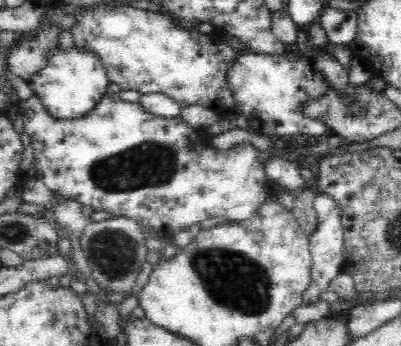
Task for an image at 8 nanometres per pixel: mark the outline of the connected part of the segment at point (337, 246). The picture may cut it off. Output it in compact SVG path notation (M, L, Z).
M318 193L314 197L314 210L317 215L316 232L308 237L309 250L312 258L312 283L306 289L307 293L304 297L304 305L314 303L320 299L321 294L327 291L328 284L334 277L341 273L343 265L344 235L341 217L343 208L330 195Z

